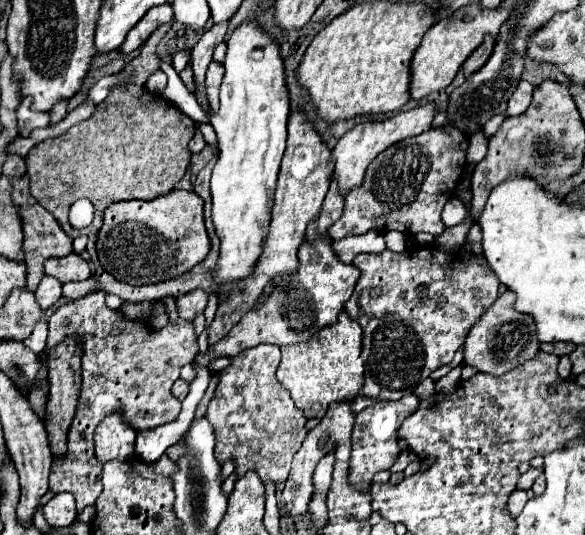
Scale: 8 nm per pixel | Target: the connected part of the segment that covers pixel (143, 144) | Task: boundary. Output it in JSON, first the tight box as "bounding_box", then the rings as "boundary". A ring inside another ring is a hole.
{"bounding_box":[26,24,194,238],"boundary":[[[170,24],[160,26],[140,46],[138,56],[114,74],[126,80],[110,88],[110,96],[96,106],[88,120],[72,126],[62,136],[36,144],[26,156],[32,196],[54,214],[70,238],[98,232],[102,228],[104,210],[114,202],[166,196],[176,188],[190,166],[192,152],[188,142],[194,136],[194,122],[162,98],[162,94],[154,94],[146,88],[146,80],[160,68],[156,46],[168,28]],[[78,198],[88,198],[94,204],[94,220],[82,230],[72,228],[68,222],[68,208]]]}

